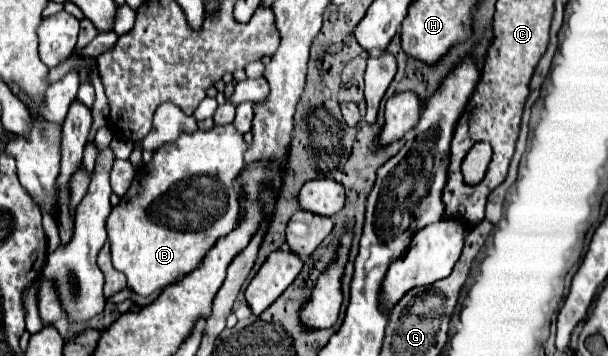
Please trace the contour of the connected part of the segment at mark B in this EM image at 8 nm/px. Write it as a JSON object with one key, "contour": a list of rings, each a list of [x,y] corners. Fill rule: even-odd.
{"contour":[[[231,124],[213,126],[211,130],[181,134],[175,142],[163,144],[155,150],[151,164],[137,170],[131,188],[119,200],[119,204],[113,206],[105,224],[111,242],[113,264],[127,276],[127,288],[139,296],[149,296],[157,290],[163,290],[187,272],[195,270],[203,256],[213,248],[217,238],[229,234],[235,228],[239,202],[233,180],[245,166],[245,150],[247,144],[243,142],[243,136],[239,136]]]}

